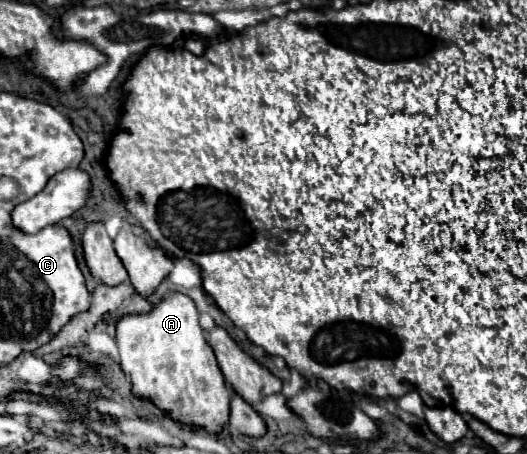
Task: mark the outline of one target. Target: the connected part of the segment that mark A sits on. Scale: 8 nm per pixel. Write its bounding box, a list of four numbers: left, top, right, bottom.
[116,292,230,432]

